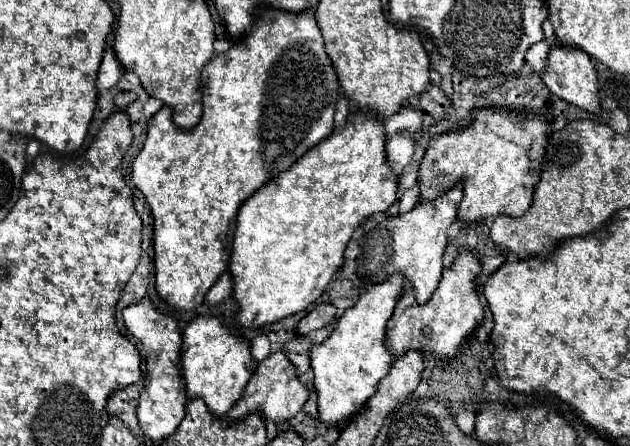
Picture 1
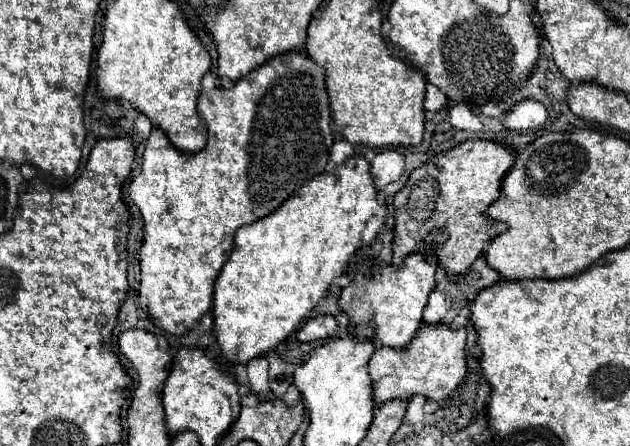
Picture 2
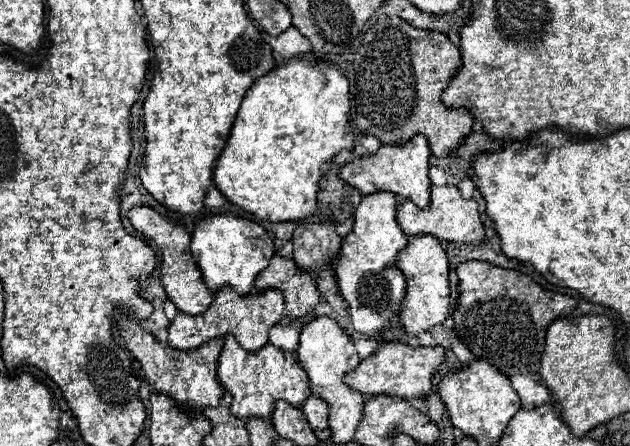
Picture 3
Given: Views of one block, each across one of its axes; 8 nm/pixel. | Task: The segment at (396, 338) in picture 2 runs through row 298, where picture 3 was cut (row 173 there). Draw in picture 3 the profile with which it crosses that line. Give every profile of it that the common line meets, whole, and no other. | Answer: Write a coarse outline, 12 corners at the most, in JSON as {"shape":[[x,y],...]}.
{"shape":[[426,136],[382,144],[340,168],[364,196],[378,190],[430,206]]}

